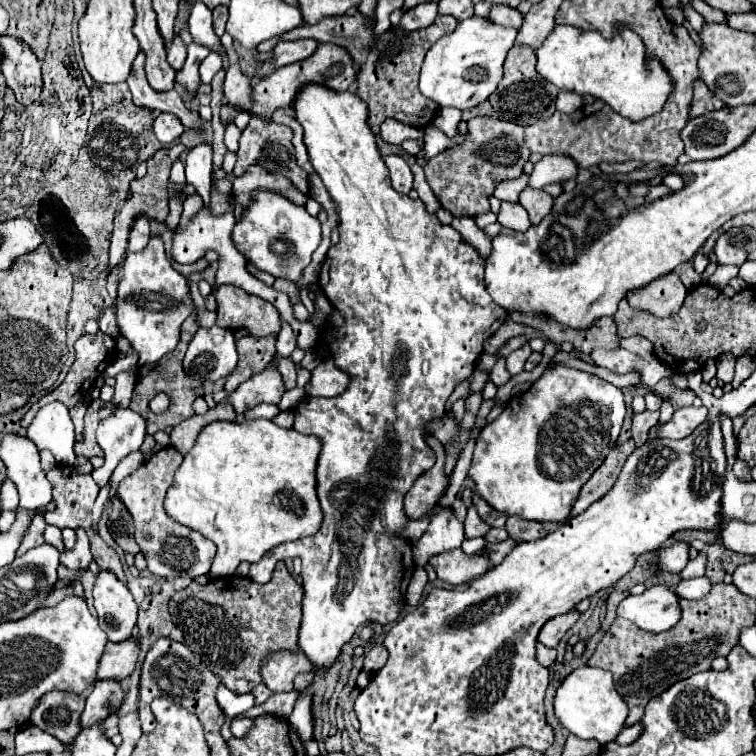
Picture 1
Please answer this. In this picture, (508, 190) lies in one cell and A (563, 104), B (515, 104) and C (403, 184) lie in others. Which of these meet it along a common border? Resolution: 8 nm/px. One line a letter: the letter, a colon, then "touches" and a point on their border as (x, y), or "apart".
A: apart
B: apart
C: apart

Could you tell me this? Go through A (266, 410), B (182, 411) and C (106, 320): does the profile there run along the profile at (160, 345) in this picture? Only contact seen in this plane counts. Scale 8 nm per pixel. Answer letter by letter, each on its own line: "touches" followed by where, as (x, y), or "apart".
A: apart
B: touches (175, 346)
C: touches (116, 322)

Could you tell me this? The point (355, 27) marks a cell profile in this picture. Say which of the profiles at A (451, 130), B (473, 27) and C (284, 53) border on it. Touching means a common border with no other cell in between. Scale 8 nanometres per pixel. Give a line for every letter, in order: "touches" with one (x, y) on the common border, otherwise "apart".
A: touches (434, 115)
B: touches (422, 63)
C: touches (300, 39)

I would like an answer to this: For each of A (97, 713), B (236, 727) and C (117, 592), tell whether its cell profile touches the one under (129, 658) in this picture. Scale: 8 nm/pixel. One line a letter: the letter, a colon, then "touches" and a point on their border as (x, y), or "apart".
A: touches (110, 678)
B: apart
C: touches (120, 641)

